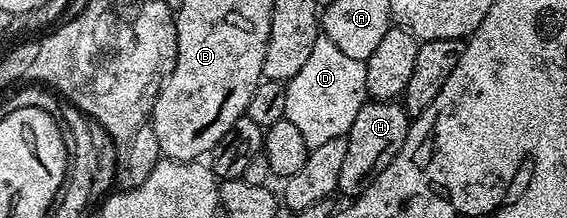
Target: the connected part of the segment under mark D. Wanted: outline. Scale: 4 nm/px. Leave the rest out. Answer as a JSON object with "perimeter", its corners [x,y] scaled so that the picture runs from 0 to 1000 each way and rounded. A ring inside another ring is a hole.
{"perimeter":[[[564,165],[559,197],[552,197],[552,234],[545,271],[531,303],[531,326],[517,344],[517,362],[504,376],[503,417],[503,546],[531,601],[531,638],[538,638],[543,688],[566,674],[566,656],[580,656],[580,638],[610,628],[616,583],[623,583],[623,546],[630,546],[630,509],[637,509],[640,477],[651,459],[647,385],[644,381],[644,326],[647,284],[616,271],[608,234],[601,234],[580,183]]]}

